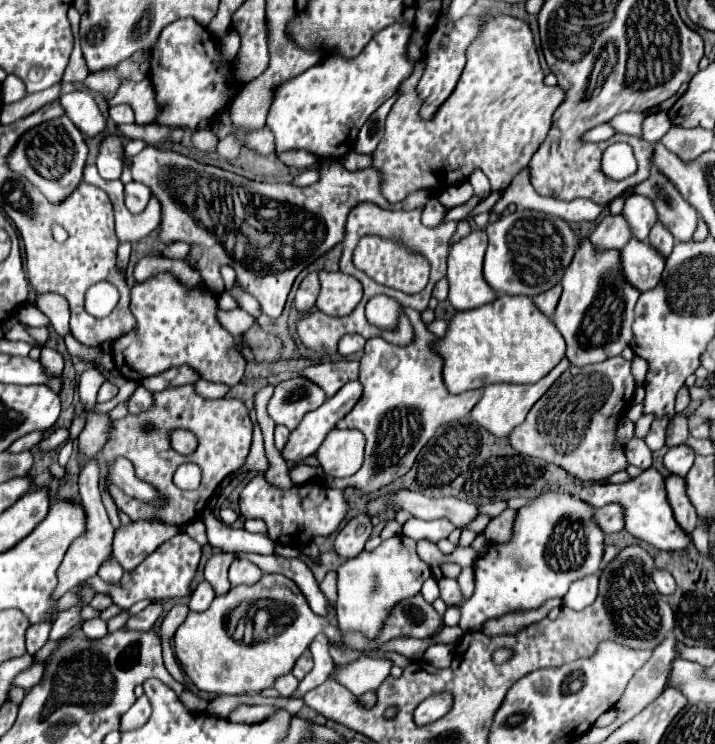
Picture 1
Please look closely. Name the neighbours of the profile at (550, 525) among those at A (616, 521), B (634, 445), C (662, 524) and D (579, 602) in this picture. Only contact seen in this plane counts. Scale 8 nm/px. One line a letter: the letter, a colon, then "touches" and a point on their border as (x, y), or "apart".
A: touches (598, 524)
B: apart
C: touches (585, 502)
D: touches (578, 579)

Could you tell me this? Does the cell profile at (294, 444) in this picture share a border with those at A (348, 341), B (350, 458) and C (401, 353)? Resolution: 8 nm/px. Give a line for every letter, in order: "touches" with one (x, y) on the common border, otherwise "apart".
A: apart
B: touches (323, 440)
C: touches (354, 405)

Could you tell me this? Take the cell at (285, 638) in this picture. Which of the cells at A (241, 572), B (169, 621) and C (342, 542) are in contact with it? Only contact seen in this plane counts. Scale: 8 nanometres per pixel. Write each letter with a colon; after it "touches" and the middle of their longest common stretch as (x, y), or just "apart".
A: touches (248, 584)
B: touches (180, 625)
C: apart

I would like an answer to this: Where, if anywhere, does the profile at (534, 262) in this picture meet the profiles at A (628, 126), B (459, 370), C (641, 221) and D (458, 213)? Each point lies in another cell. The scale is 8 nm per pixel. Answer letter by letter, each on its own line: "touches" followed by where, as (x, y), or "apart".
A: apart
B: touches (515, 294)
C: apart
D: apart

